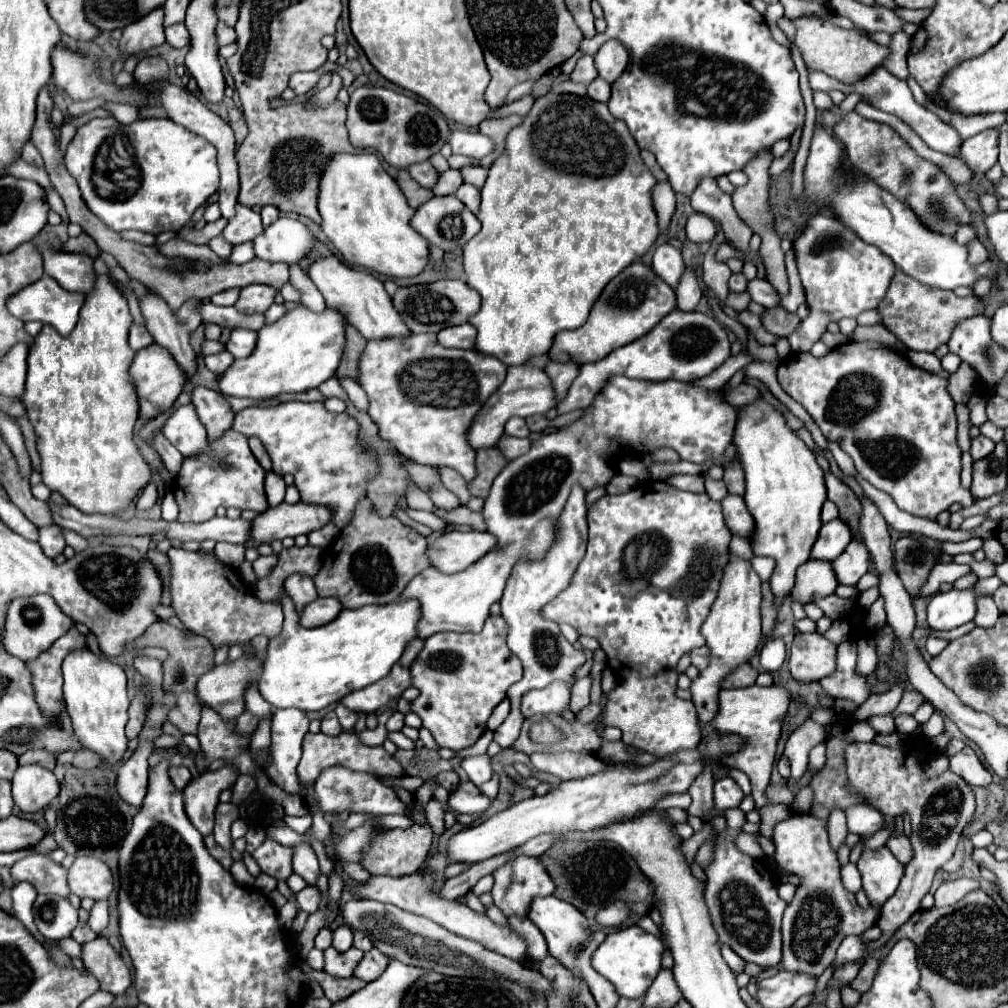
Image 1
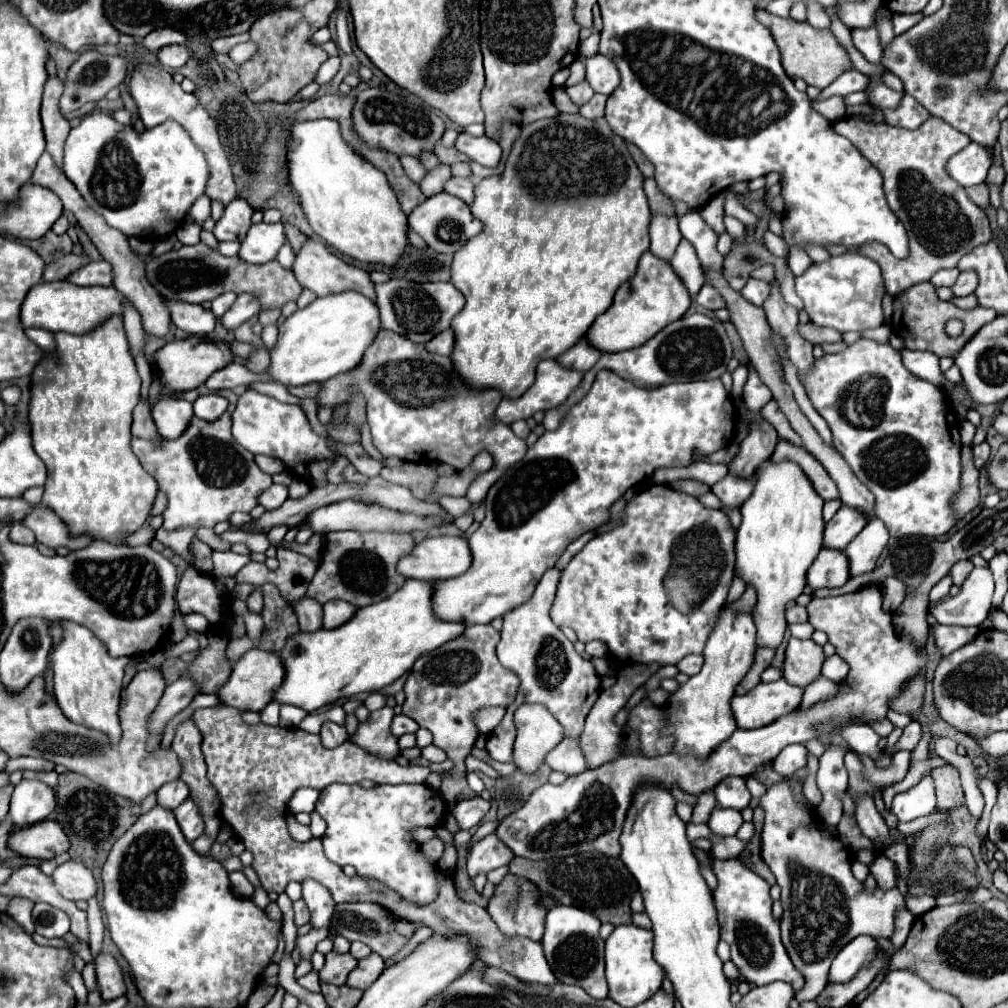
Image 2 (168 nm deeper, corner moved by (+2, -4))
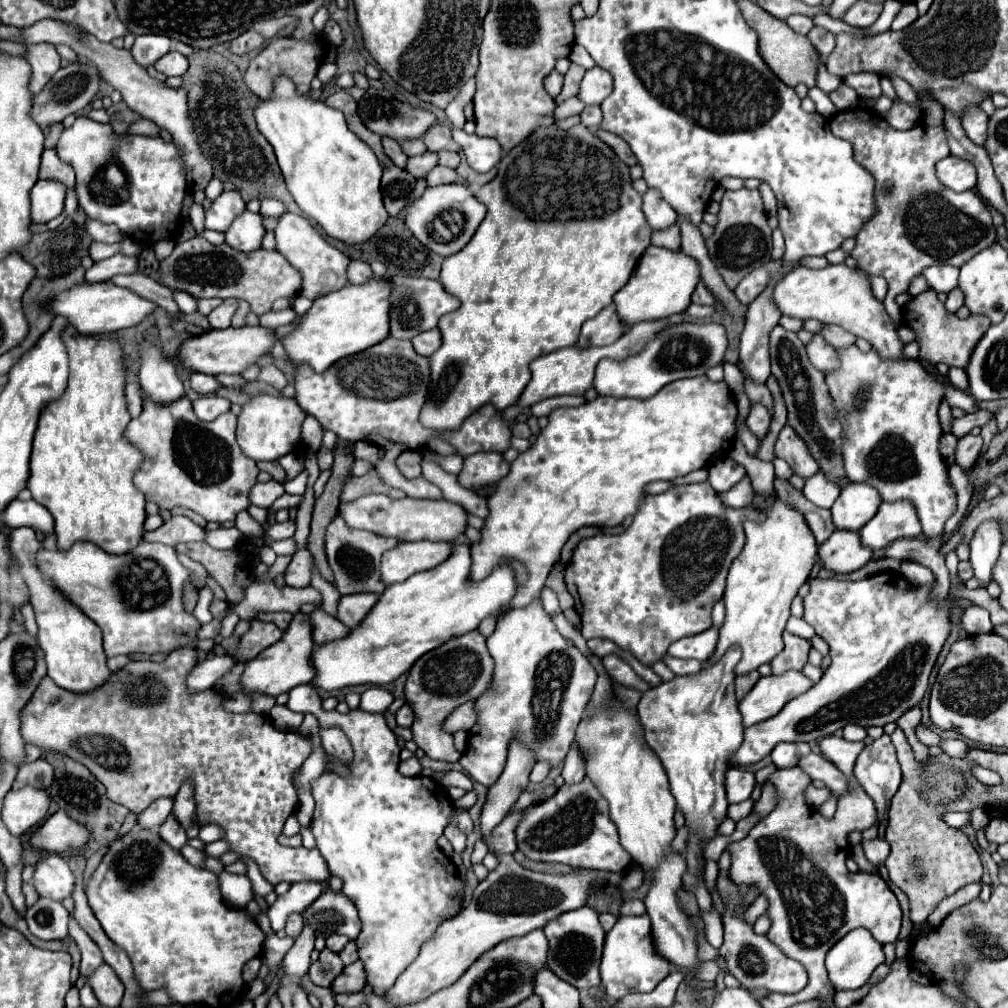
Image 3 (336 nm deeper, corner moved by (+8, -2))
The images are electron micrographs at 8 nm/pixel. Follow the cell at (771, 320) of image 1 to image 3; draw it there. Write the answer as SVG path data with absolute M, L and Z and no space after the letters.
M825 326L825 328L821 330L821 336L823 336L829 344L833 344L835 348L849 348L849 346L853 346L855 340L857 340L851 332L847 332L845 328L839 328L839 326Z

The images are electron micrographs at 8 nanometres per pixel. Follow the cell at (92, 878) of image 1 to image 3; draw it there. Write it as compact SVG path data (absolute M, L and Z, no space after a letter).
M49 854L47 858L35 864L33 886L43 898L63 900L71 896L75 886L75 876L69 864L59 854Z

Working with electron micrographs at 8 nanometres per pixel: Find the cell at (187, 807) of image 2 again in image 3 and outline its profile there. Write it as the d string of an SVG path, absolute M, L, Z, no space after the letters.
M169 816L165 824L161 824L161 828L159 828L159 838L161 838L163 842L167 842L167 844L169 844L171 848L175 848L175 850L181 850L181 848L187 844L187 836L185 836L183 828L179 826L179 822L175 822L173 816Z

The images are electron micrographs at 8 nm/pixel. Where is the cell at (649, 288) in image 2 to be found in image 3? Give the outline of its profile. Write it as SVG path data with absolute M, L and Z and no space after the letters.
M649 246L643 258L639 260L635 274L615 294L613 300L621 320L627 326L633 326L641 320L657 320L685 312L685 308L691 304L691 294L697 284L699 284L699 264L695 264L691 256L687 256L683 250L673 252L667 248Z

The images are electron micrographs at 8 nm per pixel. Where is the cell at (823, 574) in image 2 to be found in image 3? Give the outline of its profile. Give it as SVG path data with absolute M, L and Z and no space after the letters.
M835 530L831 538L819 546L819 558L827 570L853 572L865 566L873 558L873 552L871 548L863 548L859 532Z

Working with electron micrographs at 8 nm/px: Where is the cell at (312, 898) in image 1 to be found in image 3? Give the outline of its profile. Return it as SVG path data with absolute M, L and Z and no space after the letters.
M291 914L291 916L289 916L289 920L287 920L287 926L285 926L287 936L297 938L301 930L303 930L303 918L301 918L299 914Z

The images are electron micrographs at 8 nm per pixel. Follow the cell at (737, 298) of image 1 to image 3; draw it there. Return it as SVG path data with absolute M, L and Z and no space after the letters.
M697 284L697 288L695 288L691 300L693 300L695 304L709 304L709 306L715 302L715 298L711 296L711 292L707 290L705 284Z

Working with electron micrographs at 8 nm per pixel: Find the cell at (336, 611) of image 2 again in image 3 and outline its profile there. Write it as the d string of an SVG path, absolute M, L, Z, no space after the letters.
M359 592L355 596L343 596L339 602L339 620L349 626L355 628L355 624L359 624L369 610L375 606L375 602L379 600L379 594L371 596L371 592Z

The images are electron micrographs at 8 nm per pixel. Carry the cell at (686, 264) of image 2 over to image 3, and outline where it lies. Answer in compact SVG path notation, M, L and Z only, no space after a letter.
M671 224L671 226L663 228L663 230L657 230L653 234L653 244L663 246L663 248L671 248L671 250L681 248L681 232L679 232L679 226L677 224Z

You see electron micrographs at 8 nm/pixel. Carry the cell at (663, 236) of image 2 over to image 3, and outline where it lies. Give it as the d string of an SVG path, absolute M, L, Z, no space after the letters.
M649 188L643 194L643 212L645 212L647 222L653 230L667 228L677 220L675 210L659 196L659 192L655 192L655 188Z

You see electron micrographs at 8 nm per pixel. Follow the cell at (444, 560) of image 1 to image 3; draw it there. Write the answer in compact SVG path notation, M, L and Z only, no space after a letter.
M399 542L387 550L381 560L381 580L391 586L407 580L415 572L431 570L447 560L451 544L447 542Z

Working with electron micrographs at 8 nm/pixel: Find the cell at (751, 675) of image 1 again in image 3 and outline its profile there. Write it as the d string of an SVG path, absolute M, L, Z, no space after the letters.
M749 672L749 674L745 674L745 676L739 676L739 678L735 680L735 694L737 694L737 700L741 700L741 698L755 686L755 682L757 682L759 678L761 678L759 672Z

